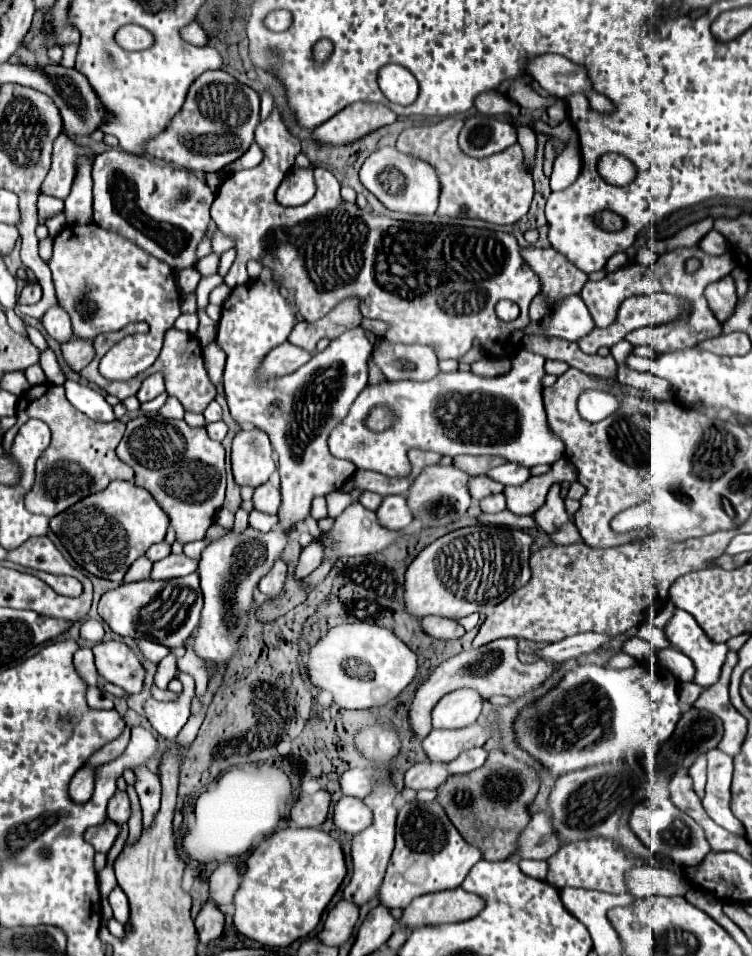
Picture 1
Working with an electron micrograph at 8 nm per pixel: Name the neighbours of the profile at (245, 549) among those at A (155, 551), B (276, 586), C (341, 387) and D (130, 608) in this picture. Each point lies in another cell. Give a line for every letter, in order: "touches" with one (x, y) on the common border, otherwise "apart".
A: apart
B: touches (268, 571)
C: touches (286, 530)
D: touches (202, 603)

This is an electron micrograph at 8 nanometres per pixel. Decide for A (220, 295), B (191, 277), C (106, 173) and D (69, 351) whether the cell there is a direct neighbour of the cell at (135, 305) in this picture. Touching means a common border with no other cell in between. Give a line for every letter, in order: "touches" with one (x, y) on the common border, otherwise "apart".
A: apart
B: touches (177, 284)
C: touches (136, 244)
D: touches (81, 338)

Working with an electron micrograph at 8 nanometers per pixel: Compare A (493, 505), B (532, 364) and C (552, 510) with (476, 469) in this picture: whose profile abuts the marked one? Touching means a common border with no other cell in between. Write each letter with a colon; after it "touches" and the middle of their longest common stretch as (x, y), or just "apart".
A: apart
B: touches (482, 454)
C: apart

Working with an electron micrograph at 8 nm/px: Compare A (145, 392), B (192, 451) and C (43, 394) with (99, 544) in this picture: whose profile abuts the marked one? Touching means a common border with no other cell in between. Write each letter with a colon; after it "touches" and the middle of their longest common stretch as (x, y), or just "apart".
A: apart
B: touches (153, 499)
C: touches (89, 495)

